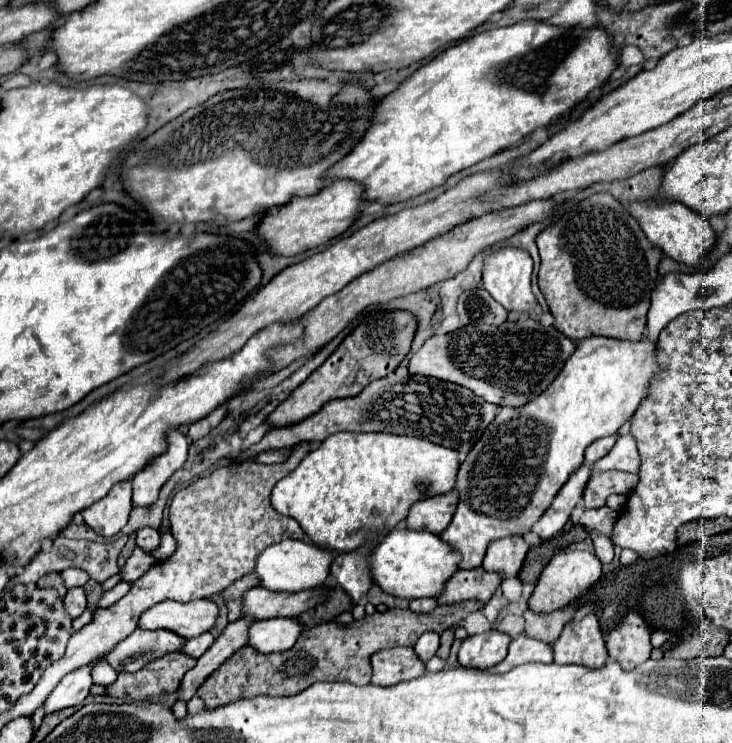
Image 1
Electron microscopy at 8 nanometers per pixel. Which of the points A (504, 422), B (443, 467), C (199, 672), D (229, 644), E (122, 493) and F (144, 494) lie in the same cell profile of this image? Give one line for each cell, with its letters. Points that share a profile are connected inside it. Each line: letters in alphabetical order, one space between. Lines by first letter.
A
B
C D
E
F

